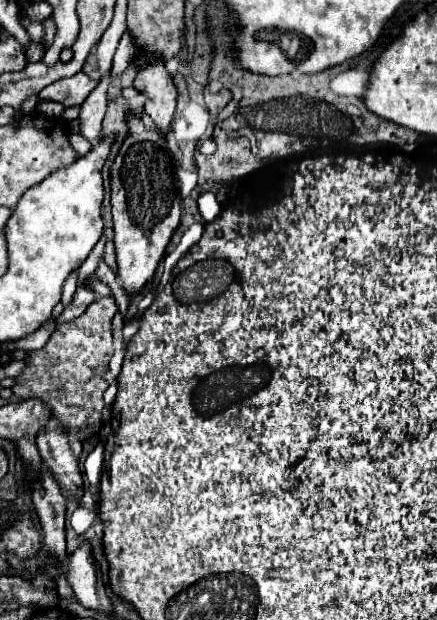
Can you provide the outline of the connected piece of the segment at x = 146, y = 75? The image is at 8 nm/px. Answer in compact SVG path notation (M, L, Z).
M156 60L148 64L148 68L138 72L134 80L134 88L148 98L144 112L150 114L160 136L166 138L176 110L176 88L174 88L172 76L164 68L164 64Z

